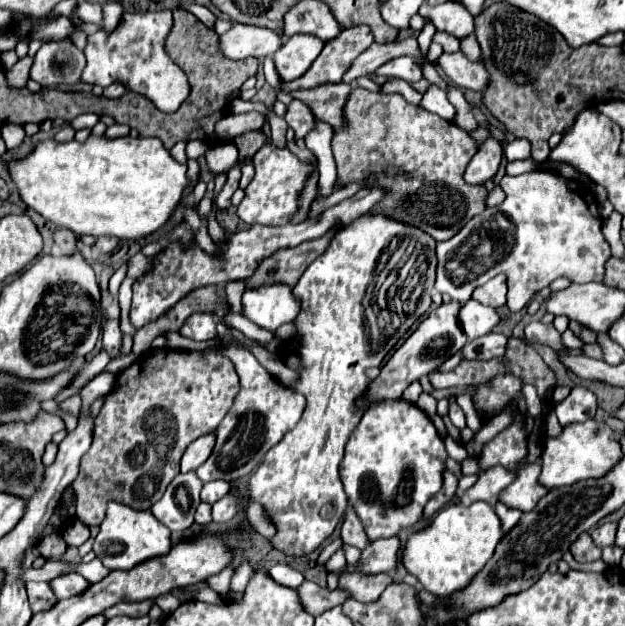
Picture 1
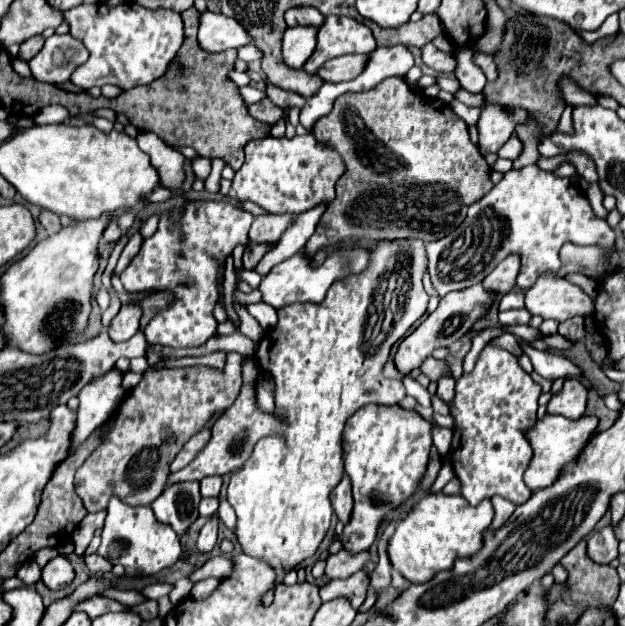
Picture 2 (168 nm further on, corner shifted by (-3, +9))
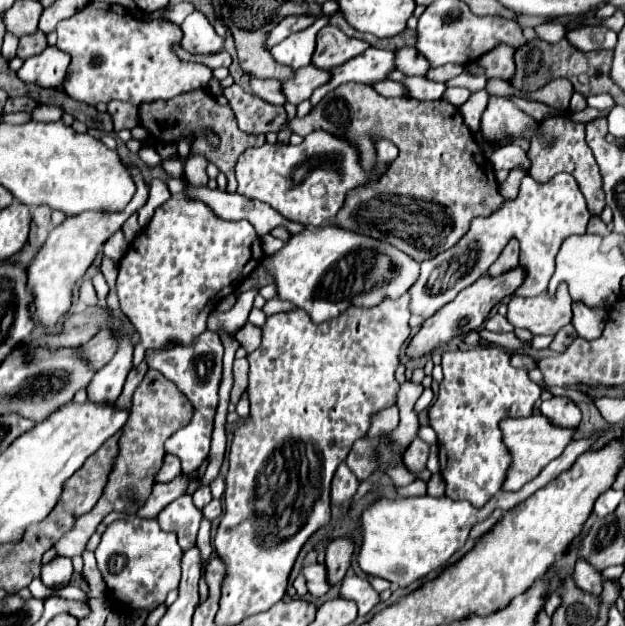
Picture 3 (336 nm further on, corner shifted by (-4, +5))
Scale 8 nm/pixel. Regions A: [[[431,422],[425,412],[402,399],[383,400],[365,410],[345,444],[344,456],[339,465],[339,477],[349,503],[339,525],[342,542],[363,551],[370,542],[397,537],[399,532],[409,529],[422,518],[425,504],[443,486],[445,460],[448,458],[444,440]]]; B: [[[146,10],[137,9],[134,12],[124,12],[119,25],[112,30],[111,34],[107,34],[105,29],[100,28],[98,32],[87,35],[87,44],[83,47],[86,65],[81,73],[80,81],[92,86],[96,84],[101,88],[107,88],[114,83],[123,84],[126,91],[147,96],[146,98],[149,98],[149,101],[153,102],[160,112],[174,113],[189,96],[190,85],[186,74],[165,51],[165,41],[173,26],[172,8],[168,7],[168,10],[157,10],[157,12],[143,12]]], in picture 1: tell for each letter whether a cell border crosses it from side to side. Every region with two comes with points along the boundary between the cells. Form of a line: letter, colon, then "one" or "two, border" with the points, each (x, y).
A: two, border (349, 503), (360, 520), (369, 543)
B: one

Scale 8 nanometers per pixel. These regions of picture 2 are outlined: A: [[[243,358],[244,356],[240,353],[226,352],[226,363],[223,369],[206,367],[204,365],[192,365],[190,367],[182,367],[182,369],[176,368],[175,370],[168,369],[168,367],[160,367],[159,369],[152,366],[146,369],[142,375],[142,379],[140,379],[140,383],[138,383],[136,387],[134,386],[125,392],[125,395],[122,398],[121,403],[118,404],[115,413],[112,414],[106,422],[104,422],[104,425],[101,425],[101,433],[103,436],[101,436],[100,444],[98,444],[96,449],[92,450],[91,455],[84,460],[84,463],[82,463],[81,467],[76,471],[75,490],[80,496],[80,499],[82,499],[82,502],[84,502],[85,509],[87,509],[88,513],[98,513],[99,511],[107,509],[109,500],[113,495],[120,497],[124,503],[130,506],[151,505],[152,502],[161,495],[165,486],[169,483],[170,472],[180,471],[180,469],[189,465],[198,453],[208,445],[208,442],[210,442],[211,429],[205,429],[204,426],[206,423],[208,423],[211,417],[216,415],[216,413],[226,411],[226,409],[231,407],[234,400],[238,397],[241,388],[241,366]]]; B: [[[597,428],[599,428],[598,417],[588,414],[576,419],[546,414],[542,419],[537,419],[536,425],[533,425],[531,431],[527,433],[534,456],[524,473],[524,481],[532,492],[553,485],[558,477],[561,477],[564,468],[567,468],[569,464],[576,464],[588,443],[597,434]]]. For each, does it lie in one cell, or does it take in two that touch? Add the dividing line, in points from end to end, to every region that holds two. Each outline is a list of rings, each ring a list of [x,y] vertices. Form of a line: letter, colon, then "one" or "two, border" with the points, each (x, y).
A: two, border (204, 429), (198, 430), (181, 447), (169, 464), (170, 471)
B: one

